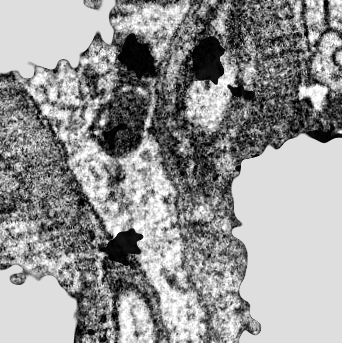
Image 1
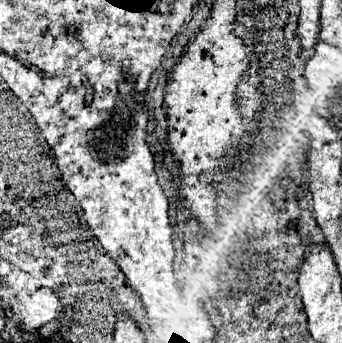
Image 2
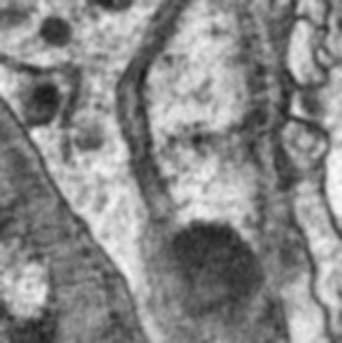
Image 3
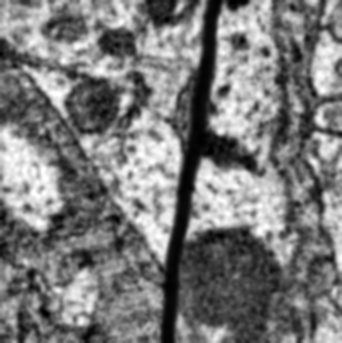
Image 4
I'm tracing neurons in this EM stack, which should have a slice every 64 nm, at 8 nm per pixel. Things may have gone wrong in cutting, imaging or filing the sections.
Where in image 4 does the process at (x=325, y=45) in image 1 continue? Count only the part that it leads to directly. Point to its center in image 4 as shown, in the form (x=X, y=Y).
(x=327, y=84)

